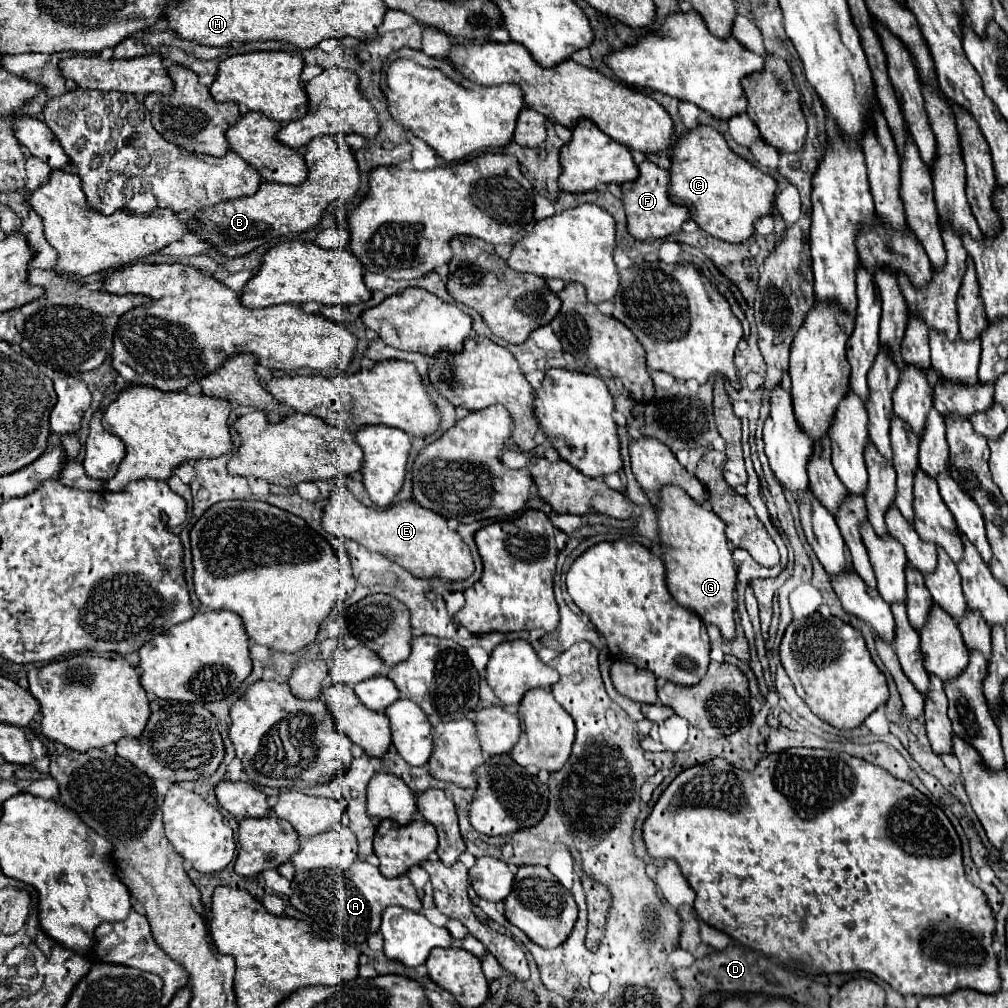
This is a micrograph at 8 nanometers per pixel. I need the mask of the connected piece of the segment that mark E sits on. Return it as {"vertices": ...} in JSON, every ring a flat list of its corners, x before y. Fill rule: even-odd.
{"vertices":[[340,477,340,487,329,494,328,507,324,507,322,527,340,539,352,539,370,551,382,553,398,563,414,577,438,577,448,581,462,581,474,573,474,559,462,537,446,525,438,513,420,507,416,501,400,501,388,509,370,509,360,503,344,485,348,477]]}

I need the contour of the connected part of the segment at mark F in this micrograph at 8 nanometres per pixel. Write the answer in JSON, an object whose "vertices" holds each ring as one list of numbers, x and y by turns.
{"vertices":[[644,161,638,165,640,167,640,177,638,181,624,183,622,193,624,193,624,207,628,215,628,231,640,239,640,241,652,241,652,239,664,239,674,233,682,231,682,225,690,221,690,211,686,207,674,205,668,199,668,185,670,185,670,173,666,169,660,169,652,161]]}

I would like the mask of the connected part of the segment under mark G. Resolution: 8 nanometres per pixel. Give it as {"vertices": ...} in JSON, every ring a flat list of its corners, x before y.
{"vertices":[[666,487,660,497,660,511,658,511,658,523,660,523,660,541,664,547,664,565,666,565,666,583,670,589,670,595,686,609,694,611,704,623,716,625,718,631,726,641,734,641,736,637,736,563,732,559,732,549,728,547,726,539,726,525,724,521,710,511,704,505,696,505,686,491,678,491,678,487]]}

